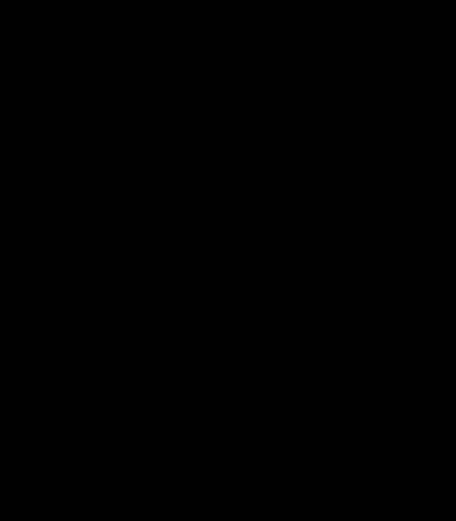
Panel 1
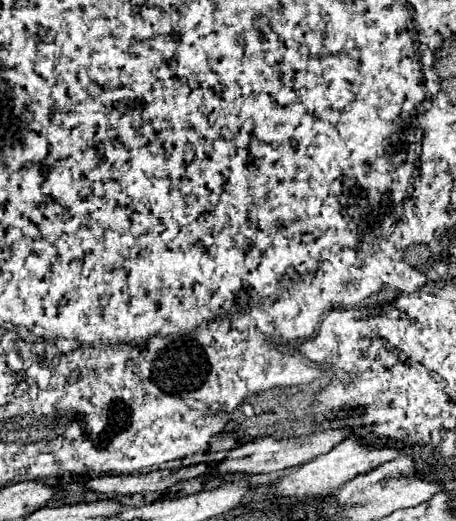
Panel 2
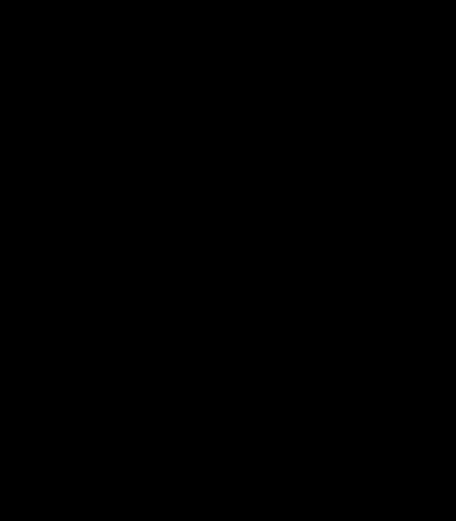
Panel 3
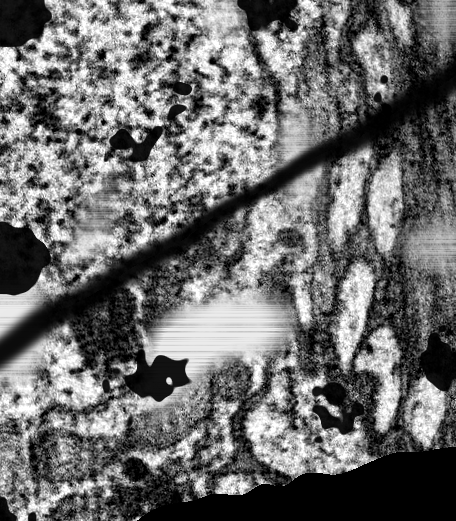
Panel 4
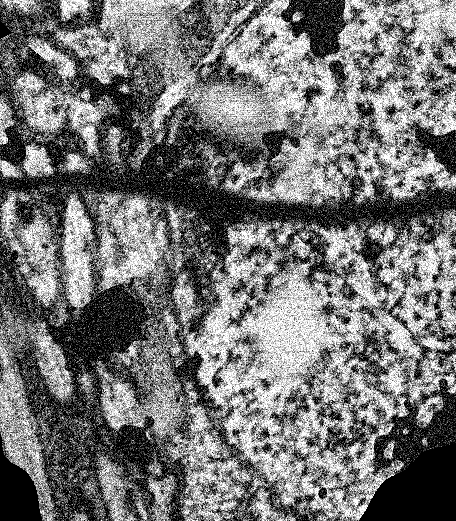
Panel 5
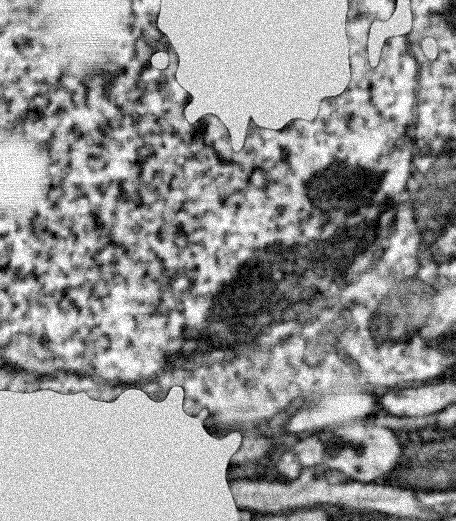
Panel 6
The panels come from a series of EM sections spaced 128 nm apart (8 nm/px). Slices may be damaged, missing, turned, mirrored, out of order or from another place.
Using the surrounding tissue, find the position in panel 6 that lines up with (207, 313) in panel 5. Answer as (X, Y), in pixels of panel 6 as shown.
(181, 337)

